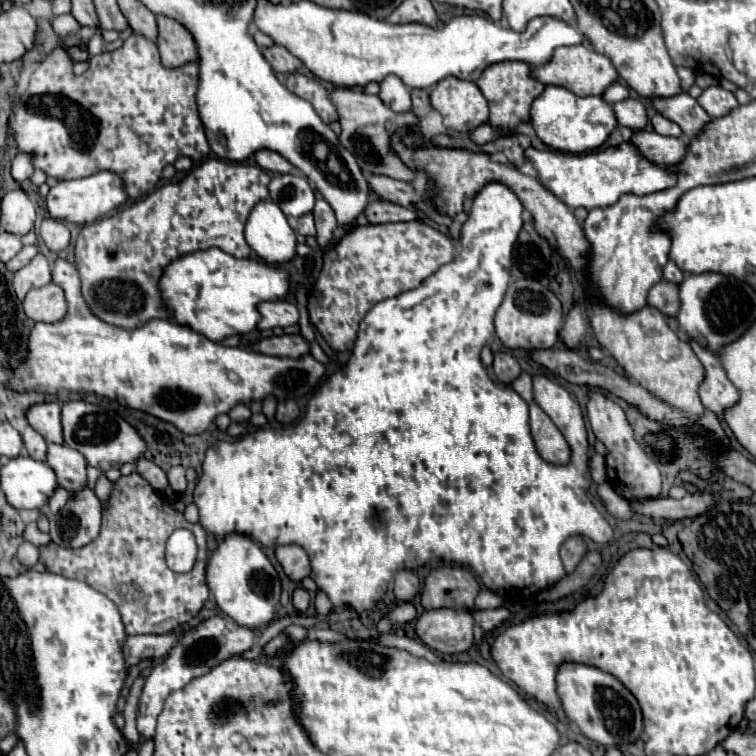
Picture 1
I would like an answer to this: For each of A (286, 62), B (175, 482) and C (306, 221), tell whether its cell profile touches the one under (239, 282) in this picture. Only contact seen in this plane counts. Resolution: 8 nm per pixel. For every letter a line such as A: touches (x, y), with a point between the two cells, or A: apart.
A: apart
B: apart
C: apart

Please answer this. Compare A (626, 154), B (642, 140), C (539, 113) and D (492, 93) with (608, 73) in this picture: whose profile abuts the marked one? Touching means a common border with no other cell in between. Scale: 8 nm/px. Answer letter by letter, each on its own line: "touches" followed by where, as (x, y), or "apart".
A: apart
B: apart
C: touches (573, 92)
D: touches (537, 78)

